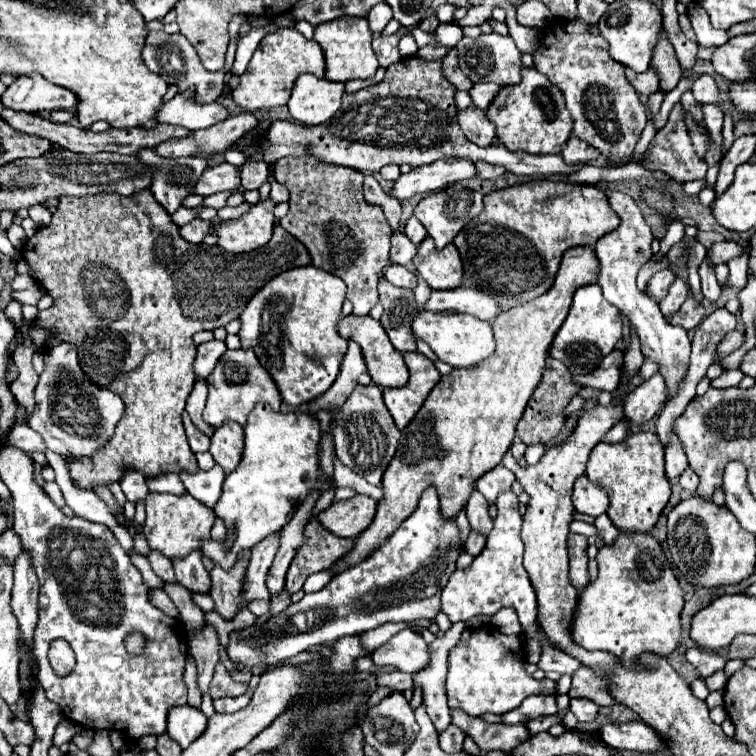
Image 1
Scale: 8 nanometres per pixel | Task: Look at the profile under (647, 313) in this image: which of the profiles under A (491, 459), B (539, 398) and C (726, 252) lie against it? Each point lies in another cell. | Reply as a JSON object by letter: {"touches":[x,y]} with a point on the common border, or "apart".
{"A":{"touches":[597,262]},"B":"apart","C":"apart"}

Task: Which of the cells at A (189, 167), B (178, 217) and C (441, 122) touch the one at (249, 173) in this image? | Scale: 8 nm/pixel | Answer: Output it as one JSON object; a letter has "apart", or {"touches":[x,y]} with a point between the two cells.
{"A":"apart","B":"apart","C":{"touches":[267,164]}}

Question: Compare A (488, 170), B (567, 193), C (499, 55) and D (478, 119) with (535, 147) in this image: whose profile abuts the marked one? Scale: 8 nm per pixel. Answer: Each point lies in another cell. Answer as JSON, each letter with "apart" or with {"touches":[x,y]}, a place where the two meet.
{"A":"apart","B":"apart","C":{"touches":[516,83]},"D":{"touches":[492,122]}}

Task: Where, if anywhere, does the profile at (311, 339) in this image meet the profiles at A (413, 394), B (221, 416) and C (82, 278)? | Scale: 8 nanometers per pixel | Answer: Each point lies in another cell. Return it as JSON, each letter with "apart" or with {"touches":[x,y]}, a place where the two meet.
{"A":"apart","B":{"touches":[265,369]},"C":{"touches":[269,281]}}

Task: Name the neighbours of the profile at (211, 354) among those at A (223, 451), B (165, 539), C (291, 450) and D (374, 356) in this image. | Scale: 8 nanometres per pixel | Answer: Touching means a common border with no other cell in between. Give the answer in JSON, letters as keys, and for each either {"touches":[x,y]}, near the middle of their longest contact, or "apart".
{"A":"apart","B":"apart","C":"apart","D":"apart"}

